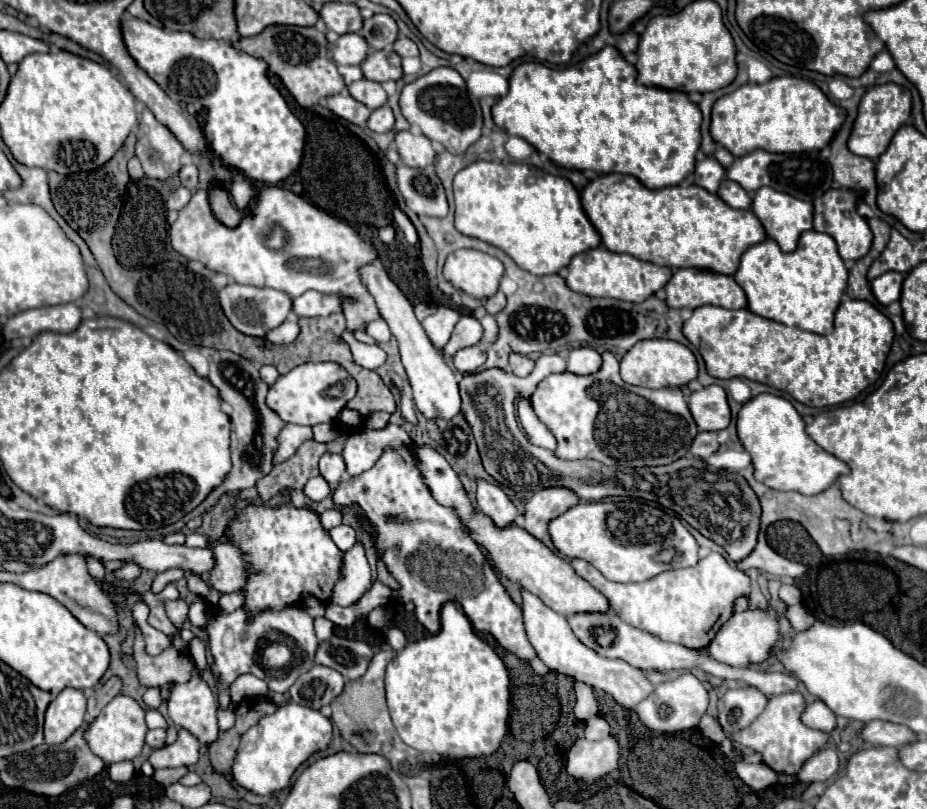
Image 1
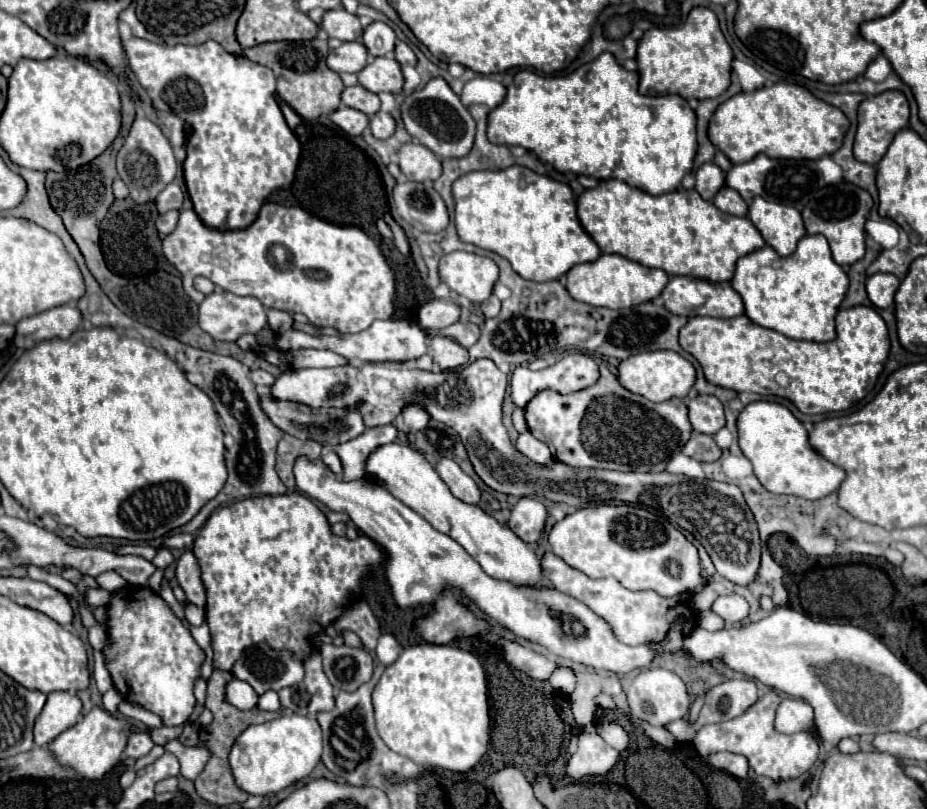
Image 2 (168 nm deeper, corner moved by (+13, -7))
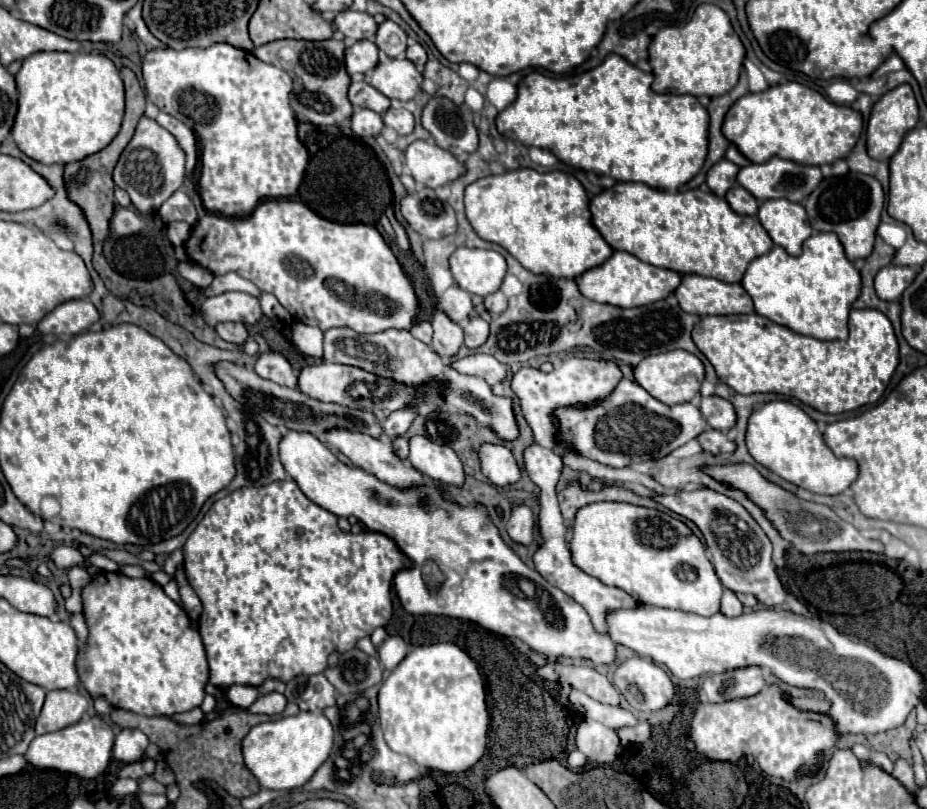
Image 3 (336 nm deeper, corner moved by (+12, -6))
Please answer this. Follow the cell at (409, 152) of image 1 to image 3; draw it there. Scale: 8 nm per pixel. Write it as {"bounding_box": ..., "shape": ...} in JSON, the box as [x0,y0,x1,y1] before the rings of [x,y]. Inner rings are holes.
{"bounding_box":[406,141,466,189],"shape":[[[414,141],[412,145],[408,145],[406,167],[416,183],[430,189],[448,185],[466,171],[450,151],[444,151],[430,141]]]}

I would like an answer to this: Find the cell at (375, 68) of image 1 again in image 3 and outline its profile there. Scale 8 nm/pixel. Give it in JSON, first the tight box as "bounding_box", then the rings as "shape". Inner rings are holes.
{"bounding_box":[368,59,422,99],"shape":[[[390,59],[386,63],[378,63],[368,75],[368,83],[376,87],[390,99],[414,99],[422,89],[422,75],[416,71],[414,63],[408,59]]]}

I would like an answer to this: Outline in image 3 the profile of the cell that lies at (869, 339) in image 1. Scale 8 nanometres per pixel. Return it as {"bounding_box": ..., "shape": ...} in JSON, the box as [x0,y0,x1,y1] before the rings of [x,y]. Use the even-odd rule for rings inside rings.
{"bounding_box":[692,309,898,413],"shape":[[[852,309],[850,321],[848,321],[850,335],[844,341],[818,341],[812,337],[798,335],[782,325],[772,323],[766,317],[760,317],[756,313],[750,315],[706,315],[702,317],[694,331],[692,339],[696,347],[702,351],[702,355],[712,363],[718,379],[732,387],[736,393],[780,393],[796,397],[798,401],[818,409],[820,413],[846,413],[860,409],[862,405],[876,403],[896,365],[898,365],[898,341],[892,329],[890,319],[878,311],[878,309]]]}

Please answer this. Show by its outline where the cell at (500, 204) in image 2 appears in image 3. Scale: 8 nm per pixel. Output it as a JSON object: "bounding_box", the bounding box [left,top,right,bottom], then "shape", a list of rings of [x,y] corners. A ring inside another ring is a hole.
{"bounding_box":[464,169,612,279],"shape":[[[516,169],[504,171],[502,175],[482,177],[466,185],[464,207],[468,223],[484,241],[504,247],[524,269],[536,275],[576,279],[578,275],[582,275],[592,267],[598,267],[612,255],[612,247],[602,239],[602,235],[590,221],[588,195],[584,187],[578,183],[578,179],[562,171],[538,173],[534,169]]]}

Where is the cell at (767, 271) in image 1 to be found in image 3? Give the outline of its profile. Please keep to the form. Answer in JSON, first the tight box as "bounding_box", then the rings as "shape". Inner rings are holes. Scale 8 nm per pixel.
{"bounding_box":[742,233,860,339],"shape":[[[814,233],[804,241],[802,255],[792,257],[782,247],[756,257],[744,273],[742,287],[754,301],[754,311],[772,323],[814,339],[846,339],[848,311],[860,295],[860,273],[846,259],[834,233]]]}

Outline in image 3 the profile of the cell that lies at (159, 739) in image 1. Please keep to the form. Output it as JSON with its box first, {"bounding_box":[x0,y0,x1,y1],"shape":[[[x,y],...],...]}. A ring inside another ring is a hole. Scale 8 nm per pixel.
{"bounding_box":[114,729,148,763],"shape":[[[122,729],[120,735],[116,735],[116,743],[114,743],[114,757],[118,761],[124,761],[124,763],[134,763],[134,761],[140,761],[144,757],[144,749],[148,747],[148,737],[138,731],[138,729]]]}

